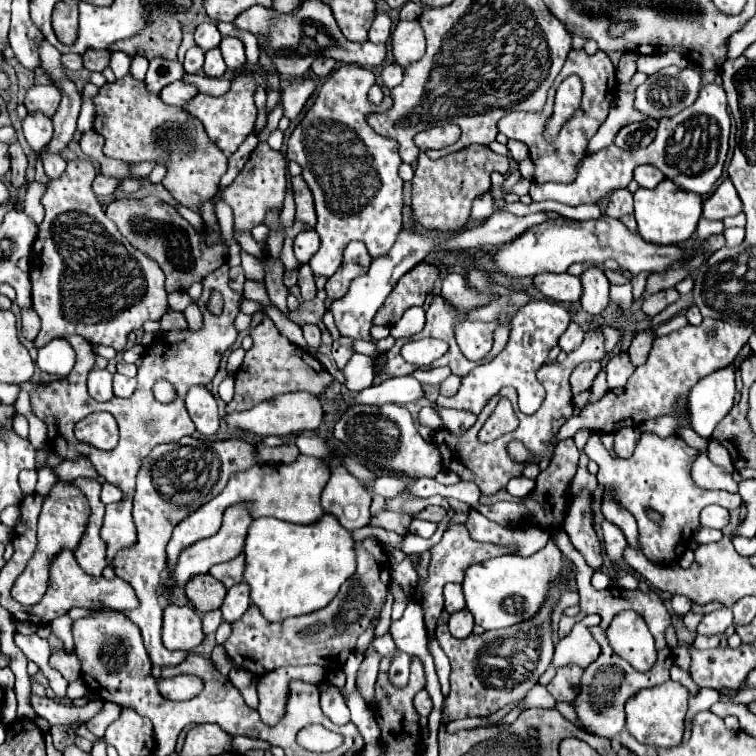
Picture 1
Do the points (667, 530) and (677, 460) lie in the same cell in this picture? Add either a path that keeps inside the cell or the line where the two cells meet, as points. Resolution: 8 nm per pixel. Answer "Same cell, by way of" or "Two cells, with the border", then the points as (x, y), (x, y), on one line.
Same cell, by way of (679, 496)

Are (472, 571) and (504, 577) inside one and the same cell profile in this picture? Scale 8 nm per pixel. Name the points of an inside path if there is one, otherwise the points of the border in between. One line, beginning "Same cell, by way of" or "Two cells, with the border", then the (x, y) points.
Same cell, by way of (488, 574)

